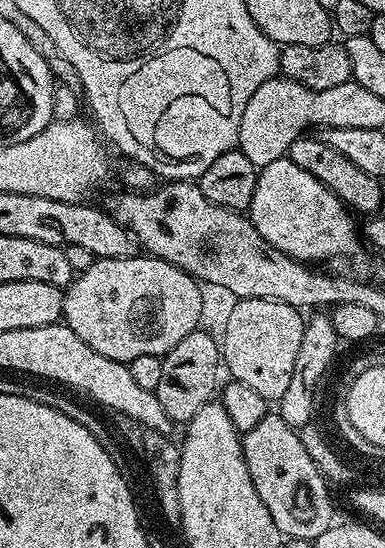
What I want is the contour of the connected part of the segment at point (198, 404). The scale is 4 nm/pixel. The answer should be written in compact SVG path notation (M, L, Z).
M205 329L192 331L175 349L163 356L163 377L157 386L159 404L174 425L187 425L218 394L217 374L223 371L223 356L218 340L212 339Z

